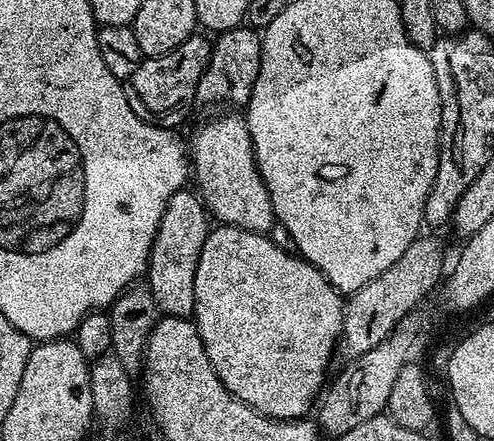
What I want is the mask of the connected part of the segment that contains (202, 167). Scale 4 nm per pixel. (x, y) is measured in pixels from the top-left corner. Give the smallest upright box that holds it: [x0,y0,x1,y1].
[191,115,275,234]

